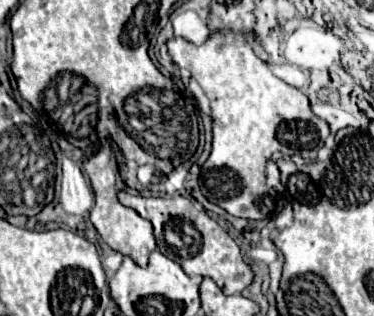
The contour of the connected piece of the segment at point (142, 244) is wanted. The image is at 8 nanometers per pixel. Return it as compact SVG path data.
M109 148L105 150L99 150L93 158L85 160L83 162L83 168L91 180L91 186L93 186L93 192L95 192L95 206L91 210L91 222L93 226L97 228L101 240L111 246L113 250L121 252L123 256L129 256L133 258L141 268L145 268L149 264L149 254L153 250L157 250L157 244L155 244L155 236L153 236L153 226L149 220L141 218L135 210L123 206L119 200L117 200L117 188L115 188L115 172L111 170L109 166Z

